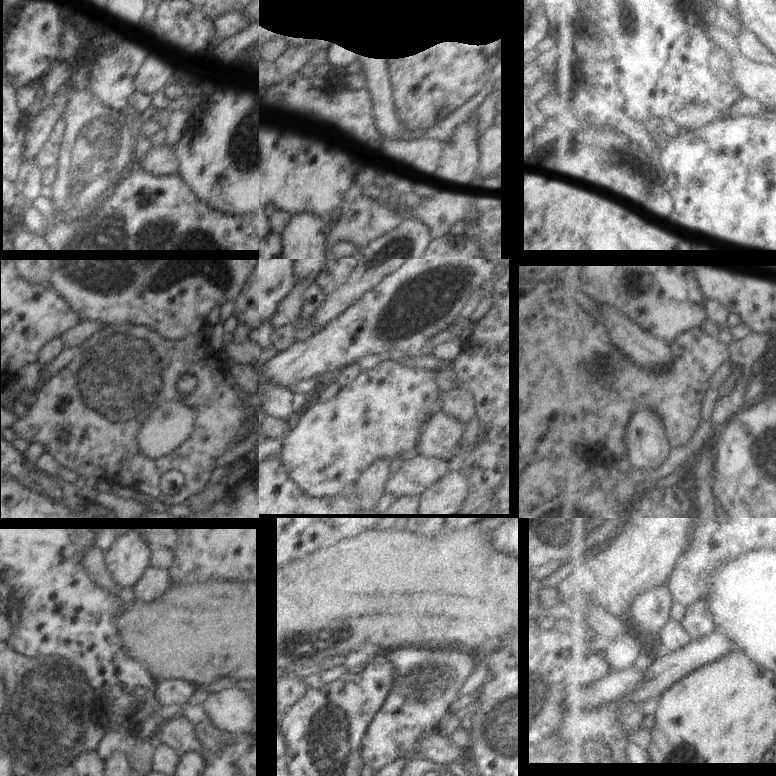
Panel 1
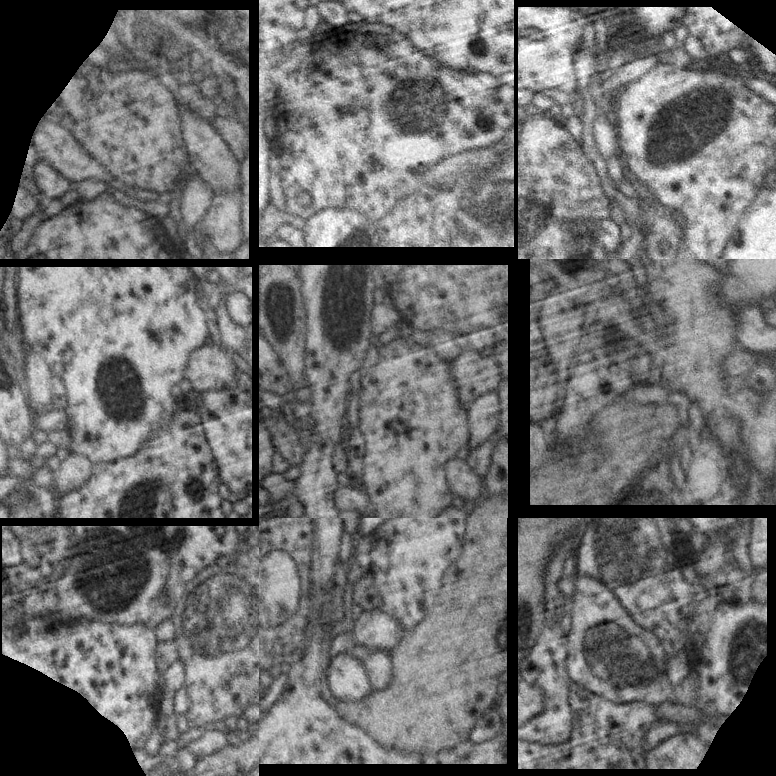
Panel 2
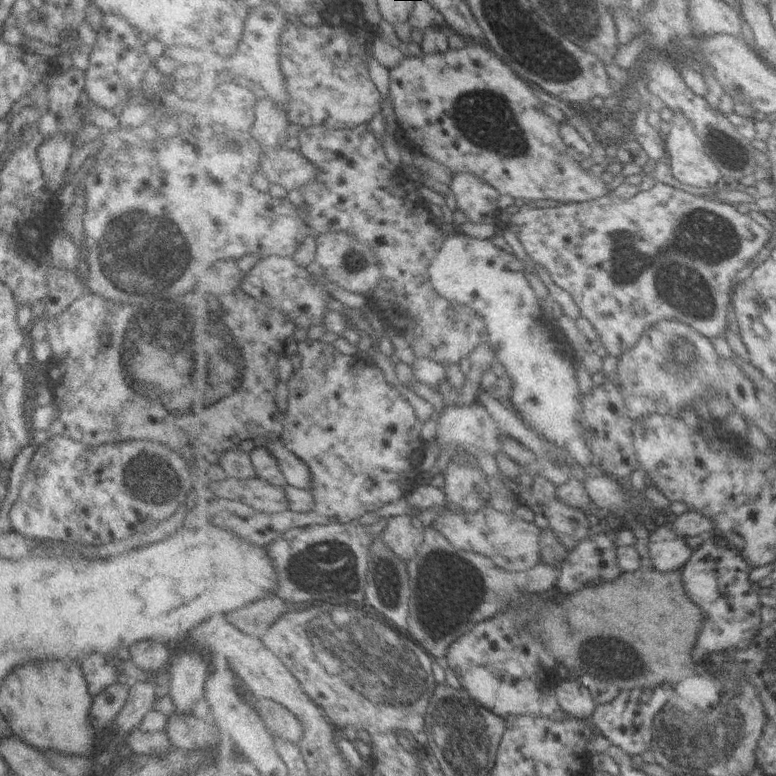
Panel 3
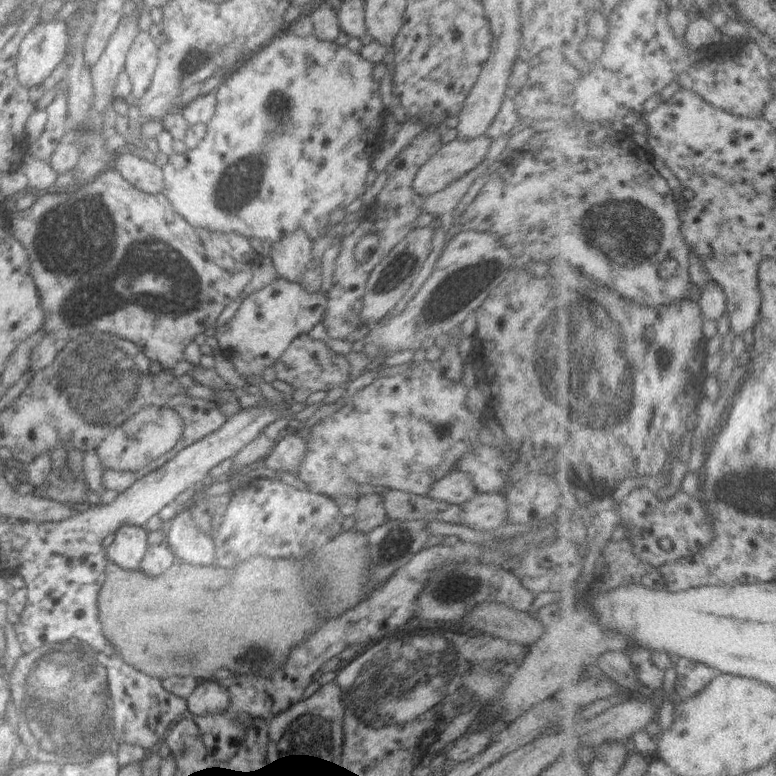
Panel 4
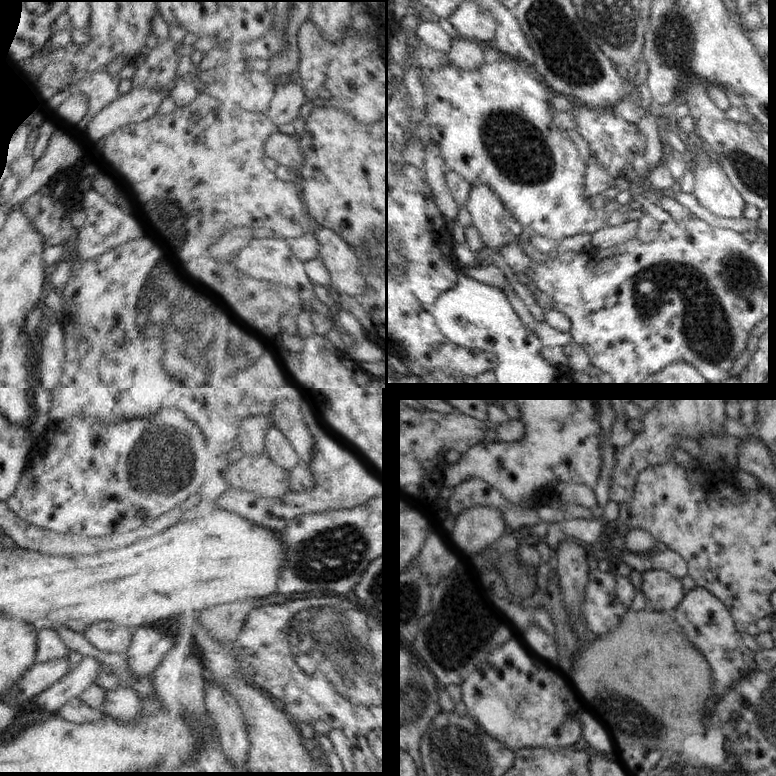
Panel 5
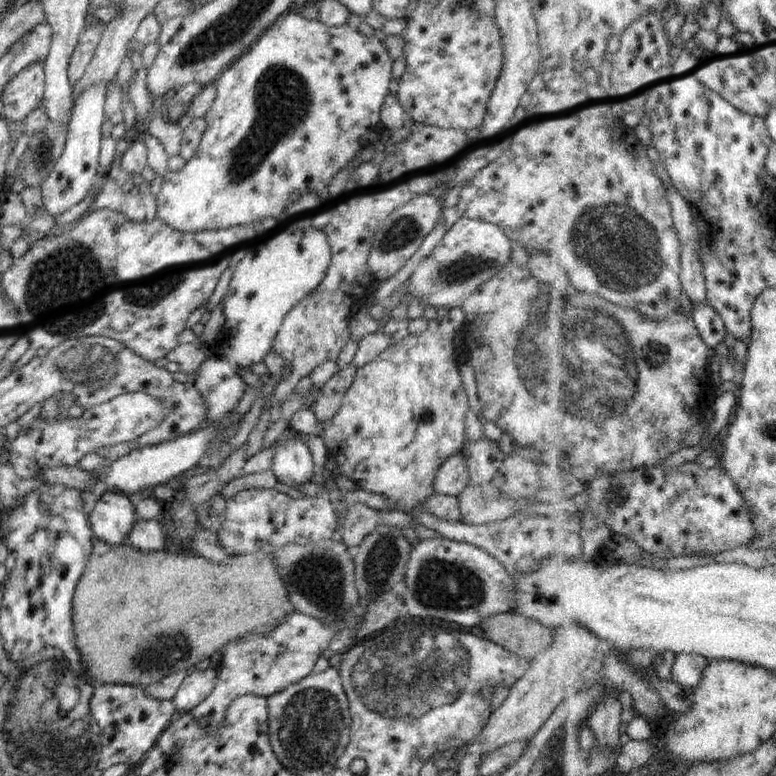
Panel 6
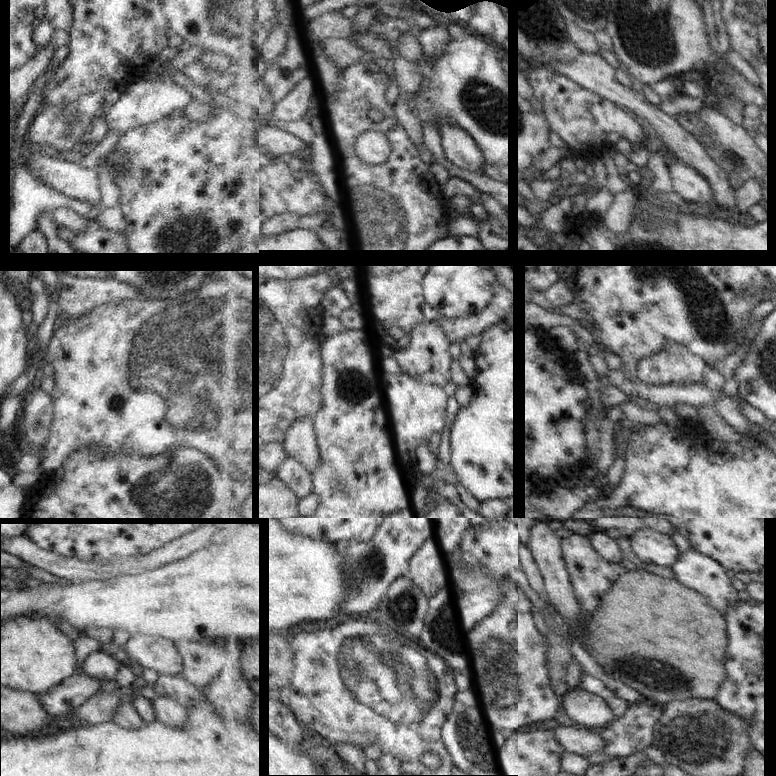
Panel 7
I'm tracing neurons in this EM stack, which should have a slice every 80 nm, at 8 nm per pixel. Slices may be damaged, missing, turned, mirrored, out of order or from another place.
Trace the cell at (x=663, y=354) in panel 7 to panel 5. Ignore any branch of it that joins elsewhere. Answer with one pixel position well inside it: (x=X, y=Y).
(x=695, y=409)

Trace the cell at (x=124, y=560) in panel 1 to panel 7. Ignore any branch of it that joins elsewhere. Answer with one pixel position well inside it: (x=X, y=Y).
(x=658, y=549)

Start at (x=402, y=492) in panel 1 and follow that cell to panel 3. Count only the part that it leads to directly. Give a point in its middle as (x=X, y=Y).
(x=298, y=473)

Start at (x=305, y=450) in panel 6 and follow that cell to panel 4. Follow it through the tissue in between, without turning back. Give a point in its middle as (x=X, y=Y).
(x=284, y=457)

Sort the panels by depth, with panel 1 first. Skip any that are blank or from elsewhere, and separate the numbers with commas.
1, 2, 4, 6, 3, 5, 7

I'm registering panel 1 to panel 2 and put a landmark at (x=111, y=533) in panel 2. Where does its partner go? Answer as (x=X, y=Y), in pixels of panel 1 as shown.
(x=121, y=218)

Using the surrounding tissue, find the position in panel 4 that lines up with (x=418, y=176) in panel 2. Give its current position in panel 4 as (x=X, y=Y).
(x=566, y=274)

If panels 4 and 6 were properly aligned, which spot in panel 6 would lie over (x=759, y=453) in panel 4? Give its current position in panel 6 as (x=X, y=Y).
(x=771, y=439)

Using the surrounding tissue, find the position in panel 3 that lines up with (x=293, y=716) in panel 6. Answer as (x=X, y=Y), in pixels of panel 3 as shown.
(x=477, y=730)

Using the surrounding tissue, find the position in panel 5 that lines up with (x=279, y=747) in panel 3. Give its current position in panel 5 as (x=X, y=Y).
(x=231, y=748)

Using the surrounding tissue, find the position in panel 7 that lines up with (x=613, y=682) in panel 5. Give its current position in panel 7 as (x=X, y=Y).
(x=608, y=636)

